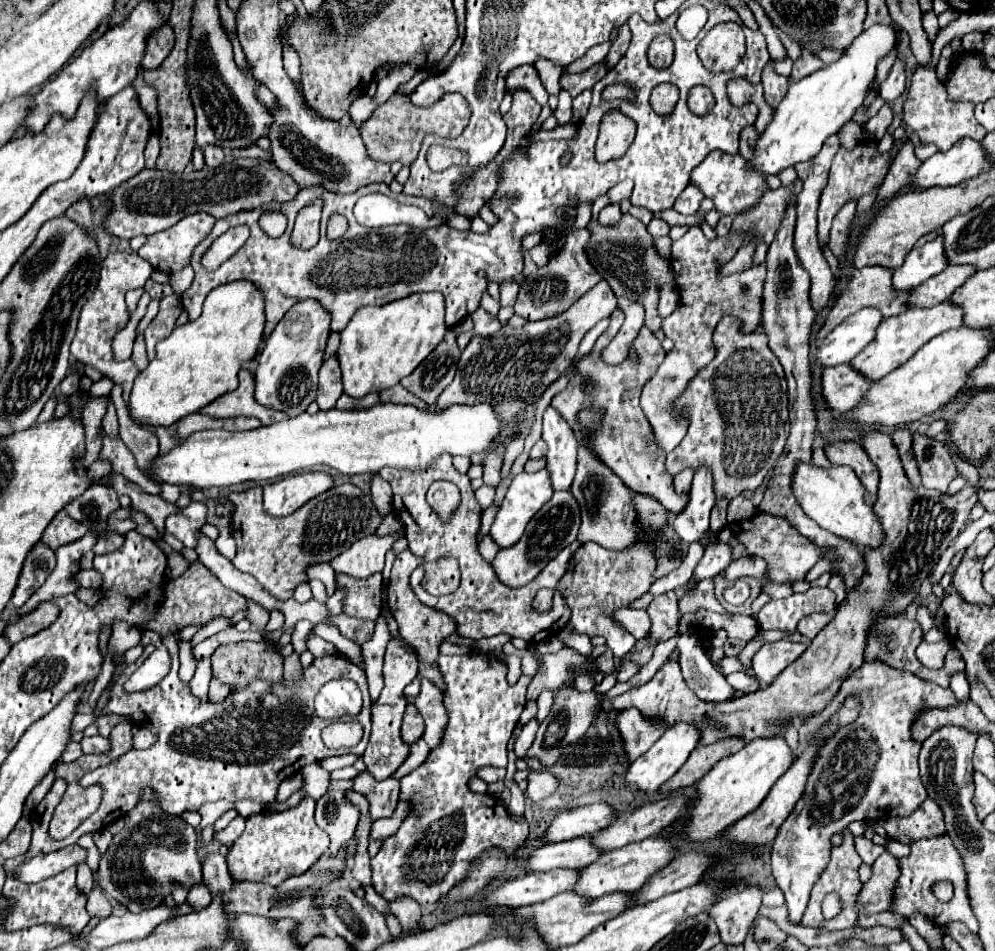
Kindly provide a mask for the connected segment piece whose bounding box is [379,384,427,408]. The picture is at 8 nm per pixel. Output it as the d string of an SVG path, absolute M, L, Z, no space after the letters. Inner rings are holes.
M395 384L393 388L381 390L379 392L381 402L395 402L395 404L421 404L421 408L427 408L421 400L417 400L417 396L413 396L411 392L407 392L401 384Z

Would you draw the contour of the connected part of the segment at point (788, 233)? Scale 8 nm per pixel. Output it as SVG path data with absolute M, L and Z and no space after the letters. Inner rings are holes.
M791 204L785 212L785 218L781 222L781 228L777 230L777 236L773 240L773 244L769 246L767 252L767 278L765 278L765 286L763 286L763 312L761 312L761 326L781 326L781 334L767 334L769 338L769 348L771 352L779 358L785 376L787 376L787 384L789 384L789 440L783 448L783 454L779 456L775 468L773 468L773 476L767 484L765 496L761 500L761 504L757 506L757 512L767 512L767 514L779 514L789 518L791 524L797 526L797 530L803 532L803 536L811 538L815 544L819 546L827 546L829 552L827 554L835 554L837 562L833 566L833 572L843 576L847 590L853 588L853 584L857 584L859 576L863 576L863 558L861 558L861 550L855 548L849 540L839 540L837 536L833 536L831 532L825 532L823 528L819 528L819 524L815 520L811 520L801 506L797 504L791 488L789 488L789 480L793 476L793 468L797 466L797 462L809 462L811 460L811 452L813 452L813 430L817 426L817 416L815 416L815 398L813 398L813 372L811 372L811 362L809 362L809 336L811 336L811 326L815 320L815 312L809 304L809 276L807 272L801 268L801 264L795 258L793 252L793 228L795 228L795 204Z

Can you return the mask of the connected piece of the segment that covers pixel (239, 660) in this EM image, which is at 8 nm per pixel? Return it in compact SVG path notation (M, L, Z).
M237 642L219 646L211 656L211 668L213 678L229 686L231 692L245 688L251 680L267 680L271 684L279 684L283 680L283 658L273 648L257 642Z

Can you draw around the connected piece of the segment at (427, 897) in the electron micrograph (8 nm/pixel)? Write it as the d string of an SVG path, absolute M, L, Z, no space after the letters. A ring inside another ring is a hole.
M439 656L437 666L439 666L439 672L441 672L441 676L443 676L443 680L445 680L443 704L445 704L445 708L447 708L447 726L445 726L445 732L443 732L441 744L429 752L427 760L425 760L421 766L417 766L411 774L407 774L407 776L403 776L403 778L401 778L401 794L399 794L399 800L409 804L407 818L403 820L403 824L399 826L399 830L397 830L393 836L389 836L389 838L381 844L379 854L377 854L375 858L371 858L371 868L373 868L373 888L375 888L375 890L377 890L377 894L379 894L379 896L383 896L387 902L389 902L389 900L393 900L393 898L397 898L397 896L411 896L411 898L415 898L421 906L429 906L429 904L437 902L437 900L439 900L439 898L441 898L441 896L443 896L443 894L445 894L453 884L457 884L457 882L461 882L461 880L463 880L463 876L465 876L465 872L467 872L469 864L471 864L471 862L473 862L473 860L475 860L475 858L477 858L485 848L489 848L489 846L501 846L503 850L513 850L513 848L521 846L521 844L523 844L523 840L527 838L527 824L517 824L517 822L513 822L509 816L495 816L497 800L495 800L495 798L491 798L489 794L477 794L477 792L471 792L471 790L469 790L469 786L467 786L467 782L469 782L469 778L473 778L473 776L477 774L477 770L479 770L479 768L483 768L483 766L507 766L507 742L509 742L511 732L513 732L513 728L515 728L515 724L517 724L517 720L519 720L519 716L521 716L521 712L523 712L525 704L527 704L525 694L527 694L527 686L529 686L529 682L531 682L531 678L529 678L529 676L521 676L521 678L517 680L517 684L513 684L513 686L511 686L511 684L507 682L507 666L505 666L505 662L501 662L499 658Z

